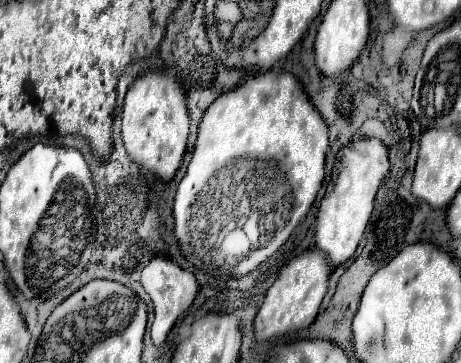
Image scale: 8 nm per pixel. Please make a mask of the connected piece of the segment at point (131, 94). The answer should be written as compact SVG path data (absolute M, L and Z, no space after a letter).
M147 72L131 84L121 112L121 136L127 154L135 164L145 166L163 182L173 180L181 166L189 136L187 102L173 72Z

